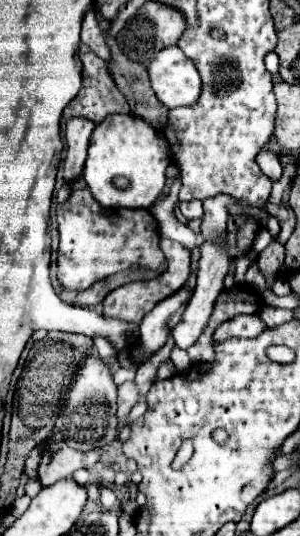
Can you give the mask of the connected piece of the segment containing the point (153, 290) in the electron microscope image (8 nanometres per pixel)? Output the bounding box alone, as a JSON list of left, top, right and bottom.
[103,238,189,323]

